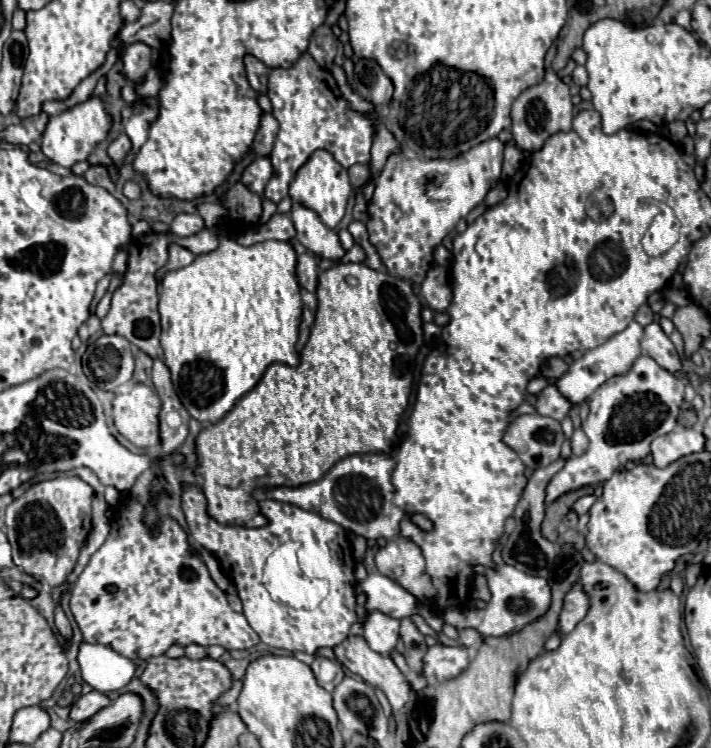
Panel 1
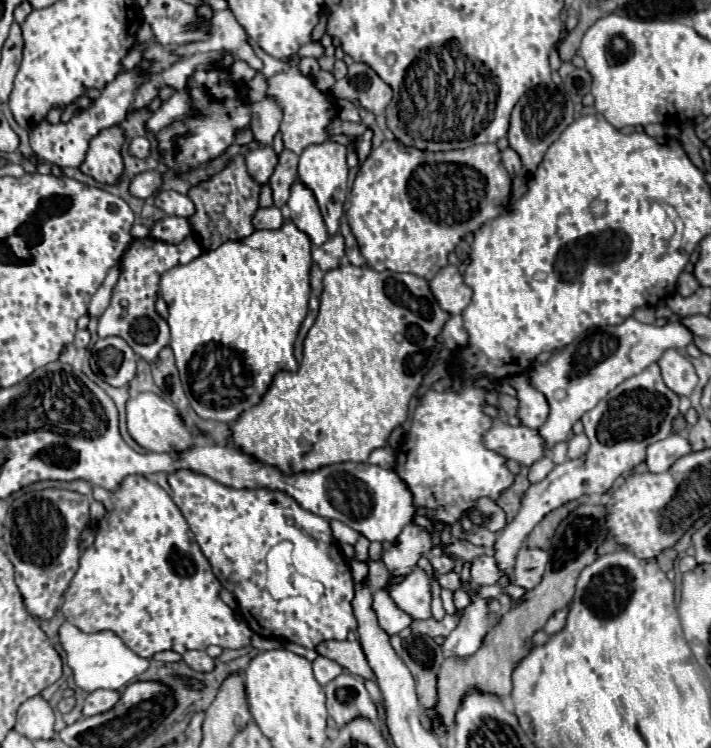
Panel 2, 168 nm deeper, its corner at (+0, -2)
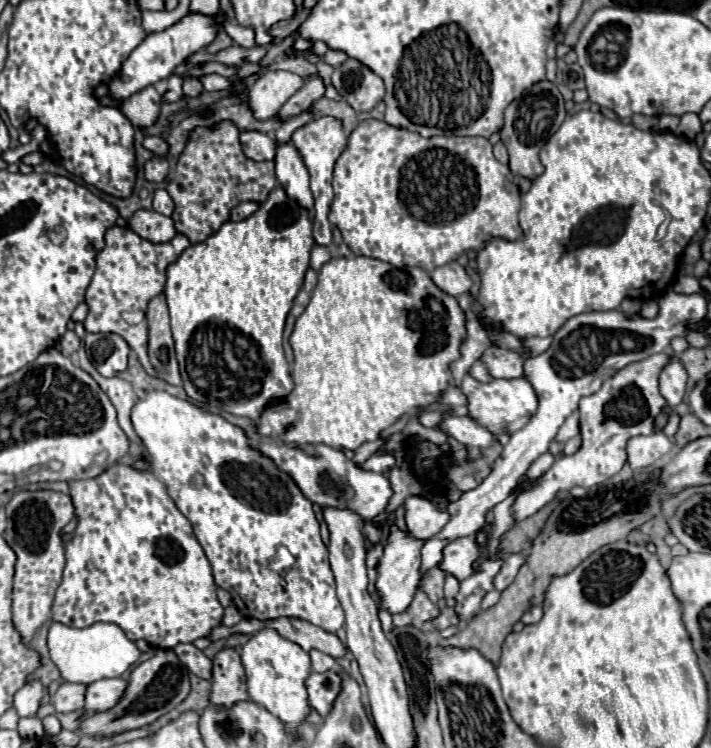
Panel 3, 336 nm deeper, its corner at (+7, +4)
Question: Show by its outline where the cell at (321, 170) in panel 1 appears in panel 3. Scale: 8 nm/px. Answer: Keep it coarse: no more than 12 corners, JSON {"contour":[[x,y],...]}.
{"contour":[[320,116],[292,134],[314,194],[314,240],[330,246],[342,120]]}

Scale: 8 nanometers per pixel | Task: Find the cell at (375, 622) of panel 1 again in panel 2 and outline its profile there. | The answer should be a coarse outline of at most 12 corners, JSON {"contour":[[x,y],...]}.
{"contour":[[385,590],[373,594],[379,628],[399,634],[413,620]]}

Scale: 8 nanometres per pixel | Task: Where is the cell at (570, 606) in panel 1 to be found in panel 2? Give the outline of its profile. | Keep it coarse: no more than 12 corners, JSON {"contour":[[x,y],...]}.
{"contour":[[567,608],[557,610],[545,624],[547,634],[557,634],[567,622]]}

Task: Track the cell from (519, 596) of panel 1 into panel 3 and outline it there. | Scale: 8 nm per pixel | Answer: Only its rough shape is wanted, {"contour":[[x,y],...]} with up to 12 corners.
{"contour":[[472,536],[444,546],[438,566],[468,578],[480,548]]}

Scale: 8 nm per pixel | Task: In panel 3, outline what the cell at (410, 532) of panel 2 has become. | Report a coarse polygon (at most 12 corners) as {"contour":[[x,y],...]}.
{"contour":[[410,496],[406,526],[428,540],[444,528],[448,512],[424,496]]}

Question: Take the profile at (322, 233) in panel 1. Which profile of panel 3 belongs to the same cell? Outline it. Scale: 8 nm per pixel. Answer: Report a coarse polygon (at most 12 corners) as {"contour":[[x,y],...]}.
{"contour":[[292,142],[276,144],[276,178],[310,210],[308,170]]}

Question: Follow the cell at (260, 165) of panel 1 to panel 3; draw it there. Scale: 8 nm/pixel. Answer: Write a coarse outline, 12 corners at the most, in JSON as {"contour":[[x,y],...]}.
{"contour":[[240,132],[242,150],[256,162],[274,160],[270,136]]}

